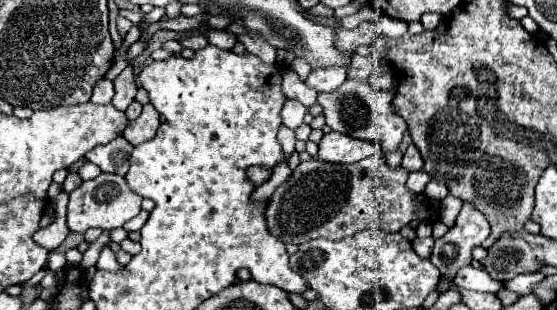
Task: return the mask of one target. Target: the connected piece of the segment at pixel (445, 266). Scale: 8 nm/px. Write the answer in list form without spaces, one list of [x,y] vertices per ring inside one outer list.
[[[464,203],[464,205],[462,205],[462,211],[460,211],[460,215],[458,215],[458,219],[456,219],[456,223],[448,229],[448,233],[446,233],[444,237],[436,239],[436,245],[434,245],[434,249],[432,249],[430,261],[440,269],[442,277],[446,277],[446,281],[440,283],[440,291],[446,291],[446,289],[450,287],[448,281],[454,279],[454,275],[456,275],[456,271],[458,271],[460,267],[472,263],[472,249],[478,247],[484,239],[488,239],[488,235],[490,235],[490,225],[488,225],[486,217],[484,217],[474,205]]]

